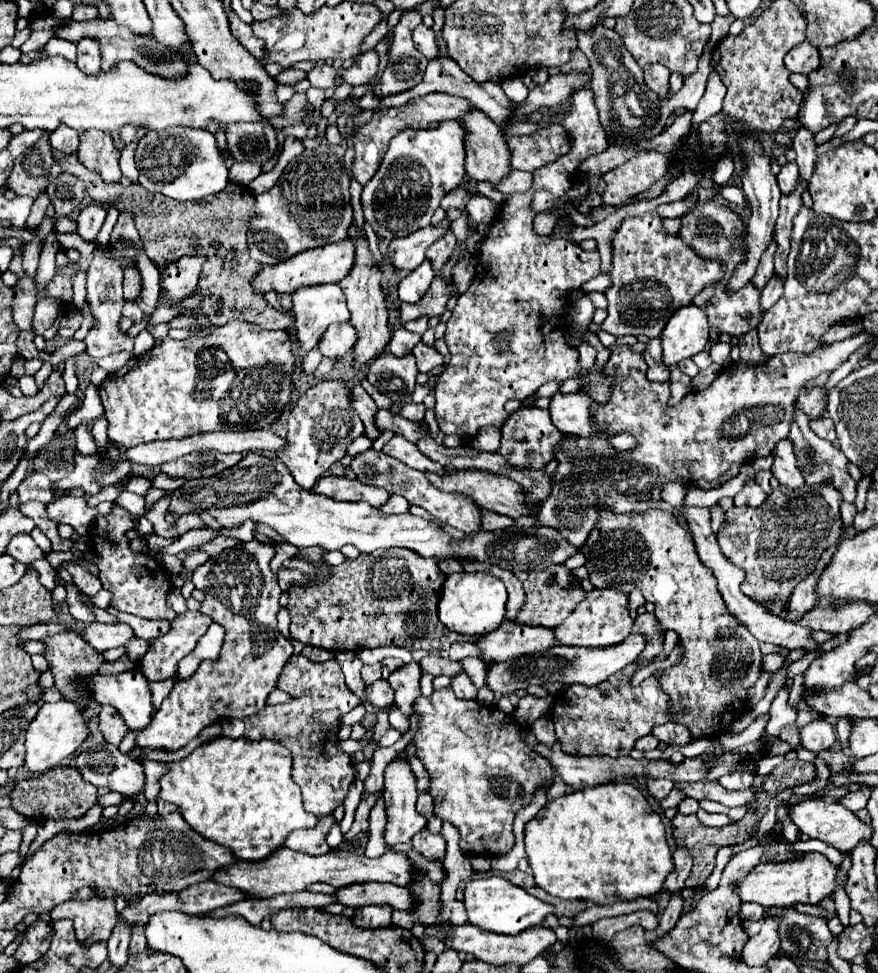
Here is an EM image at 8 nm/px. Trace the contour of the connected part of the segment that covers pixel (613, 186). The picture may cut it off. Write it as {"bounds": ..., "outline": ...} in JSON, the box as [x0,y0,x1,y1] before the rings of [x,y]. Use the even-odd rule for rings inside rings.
{"bounds":[603,150,671,206],"outline":[[[651,150],[637,154],[637,158],[629,160],[625,166],[603,174],[603,180],[607,184],[603,190],[605,204],[619,206],[631,196],[641,196],[667,174],[669,164],[671,160],[665,154]]]}

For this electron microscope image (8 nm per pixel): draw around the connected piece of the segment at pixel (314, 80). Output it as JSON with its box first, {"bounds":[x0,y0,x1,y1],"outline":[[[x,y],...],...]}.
{"bounds":[307,64,337,88],"outline":[[[323,64],[323,66],[315,66],[307,74],[307,80],[315,88],[331,88],[335,84],[335,76],[337,76],[337,70],[333,66],[329,66],[329,64]]]}

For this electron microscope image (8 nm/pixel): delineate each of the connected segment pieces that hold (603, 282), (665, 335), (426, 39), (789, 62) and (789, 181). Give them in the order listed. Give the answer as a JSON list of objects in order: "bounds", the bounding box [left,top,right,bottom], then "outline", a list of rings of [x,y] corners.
[{"bounds":[581,274,610,292],"outline":[[[600,274],[595,276],[593,280],[587,280],[587,282],[581,286],[581,290],[583,290],[583,292],[604,292],[610,285],[610,276],[608,274]]]},{"bounds":[661,304,709,368],"outline":[[[689,304],[679,308],[661,332],[663,342],[663,362],[667,368],[675,368],[681,360],[693,358],[705,348],[709,340],[707,312]]]},{"bounds":[413,24,439,58],"outline":[[[419,24],[413,30],[413,42],[415,42],[415,48],[421,50],[421,54],[427,56],[427,58],[433,58],[433,56],[439,54],[439,48],[437,48],[437,42],[435,42],[435,34],[425,24]]]},{"bounds":[785,40,819,74],"outline":[[[803,40],[801,46],[789,50],[785,56],[785,66],[789,72],[799,72],[799,74],[809,74],[819,68],[819,50],[809,44],[809,40]]]},{"bounds":[777,162,799,194],"outline":[[[795,162],[783,164],[781,172],[777,174],[777,182],[779,182],[779,188],[783,194],[791,194],[799,182],[799,166]]]}]

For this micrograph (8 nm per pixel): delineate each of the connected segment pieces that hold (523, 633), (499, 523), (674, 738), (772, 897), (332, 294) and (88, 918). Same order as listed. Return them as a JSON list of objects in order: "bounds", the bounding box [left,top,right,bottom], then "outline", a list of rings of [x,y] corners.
[{"bounds":[477,620,557,662],"outline":[[[505,620],[501,628],[481,636],[477,646],[481,648],[485,662],[495,662],[495,660],[503,662],[503,660],[513,660],[517,656],[545,652],[557,646],[557,640],[551,628],[525,626]]]},{"bounds":[481,510,515,530],"outline":[[[481,510],[481,528],[483,530],[499,530],[499,528],[511,528],[511,526],[515,526],[513,518],[497,516],[497,512]]]},{"bounds":[653,722,691,746],"outline":[[[667,722],[661,726],[655,726],[653,736],[657,736],[657,740],[665,742],[665,744],[675,744],[675,746],[685,746],[691,742],[691,734],[687,730],[687,726],[677,724],[677,722]]]},{"bounds":[737,852,839,908],"outline":[[[807,852],[793,860],[759,864],[747,878],[743,878],[743,882],[739,882],[737,890],[739,890],[739,896],[743,902],[755,902],[763,908],[819,904],[823,898],[831,898],[835,894],[837,872],[839,872],[839,866],[833,866],[825,854]]]},{"bounds":[291,284,349,356],"outline":[[[323,284],[313,288],[299,288],[291,294],[293,300],[293,314],[295,314],[295,332],[297,332],[297,344],[301,348],[301,356],[307,356],[319,342],[321,334],[329,324],[339,324],[349,320],[349,308],[345,302],[345,294],[341,292],[339,284]]]},{"bounds":[51,898,117,946],"outline":[[[107,898],[73,900],[55,906],[51,918],[71,918],[77,940],[83,946],[91,946],[109,940],[109,932],[113,932],[113,924],[117,924],[117,910],[115,902]]]}]

